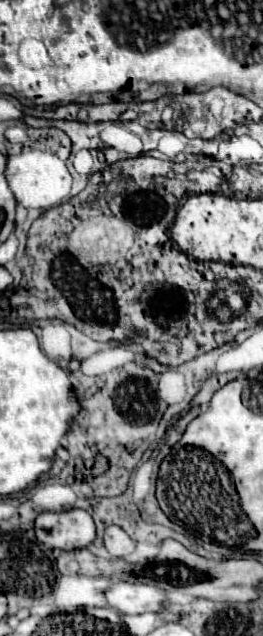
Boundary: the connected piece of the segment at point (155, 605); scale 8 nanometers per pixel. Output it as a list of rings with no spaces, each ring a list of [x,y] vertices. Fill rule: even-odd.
[[[130,583],[110,585],[104,591],[104,597],[108,601],[108,607],[118,609],[120,613],[126,615],[158,611],[164,601],[164,593],[160,589],[148,585],[130,585]]]

